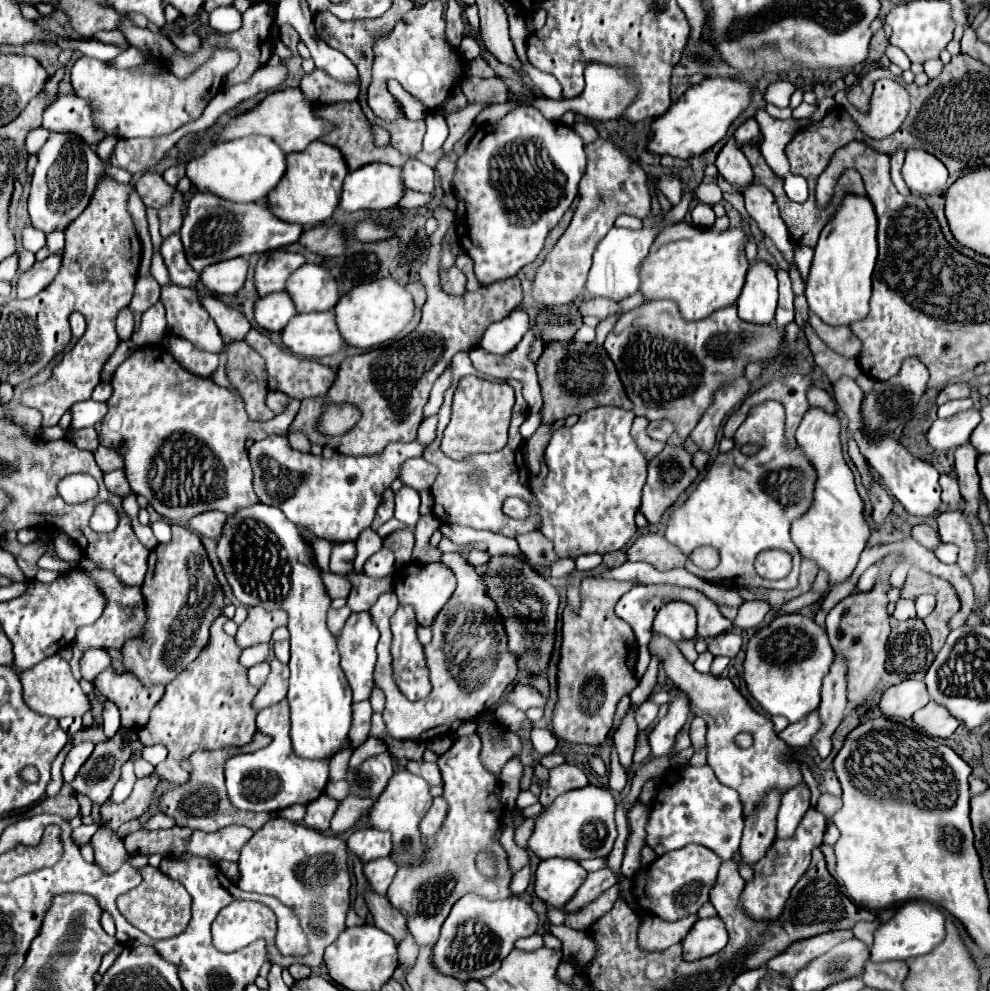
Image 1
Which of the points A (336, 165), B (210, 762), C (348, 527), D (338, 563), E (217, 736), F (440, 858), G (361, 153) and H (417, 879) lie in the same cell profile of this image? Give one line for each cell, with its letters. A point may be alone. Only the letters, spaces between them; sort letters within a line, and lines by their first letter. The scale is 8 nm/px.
A
B
C
D
E
F H
G

